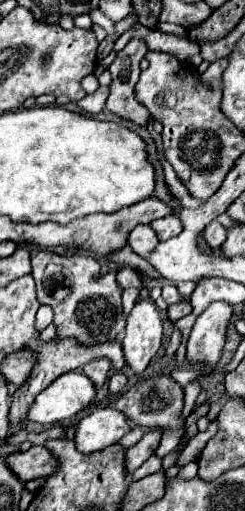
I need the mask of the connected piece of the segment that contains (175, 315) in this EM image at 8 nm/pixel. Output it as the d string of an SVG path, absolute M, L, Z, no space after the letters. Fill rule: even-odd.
M183 300L183 302L171 304L169 310L167 310L167 314L169 314L169 320L175 322L175 320L179 320L179 318L191 314L191 302L189 302L189 300Z

